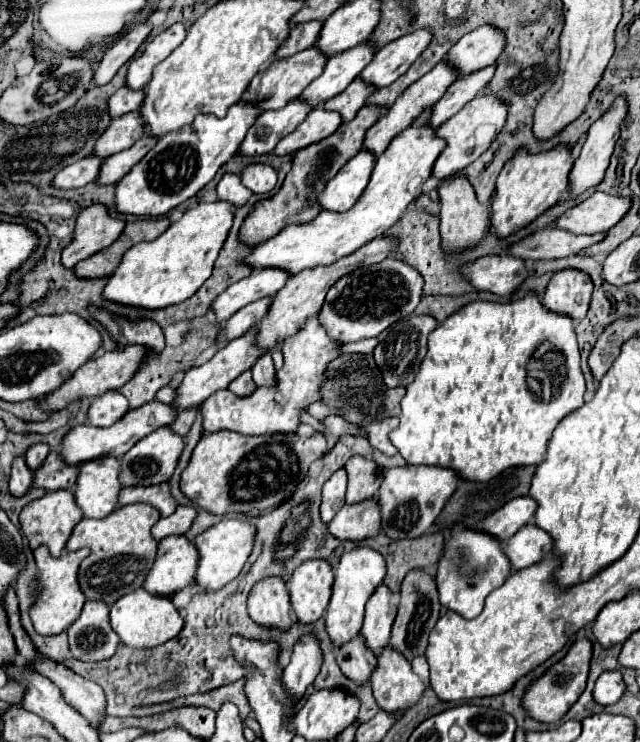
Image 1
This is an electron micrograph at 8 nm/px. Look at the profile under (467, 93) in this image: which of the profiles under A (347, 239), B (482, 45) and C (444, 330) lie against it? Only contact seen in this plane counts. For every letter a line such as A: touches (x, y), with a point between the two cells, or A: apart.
A: touches (429, 119)
B: touches (477, 69)
C: apart

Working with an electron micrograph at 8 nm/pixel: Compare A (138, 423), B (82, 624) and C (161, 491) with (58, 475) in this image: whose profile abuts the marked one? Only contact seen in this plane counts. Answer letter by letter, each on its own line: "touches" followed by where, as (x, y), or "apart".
A: touches (64, 462)
B: apart
C: apart

